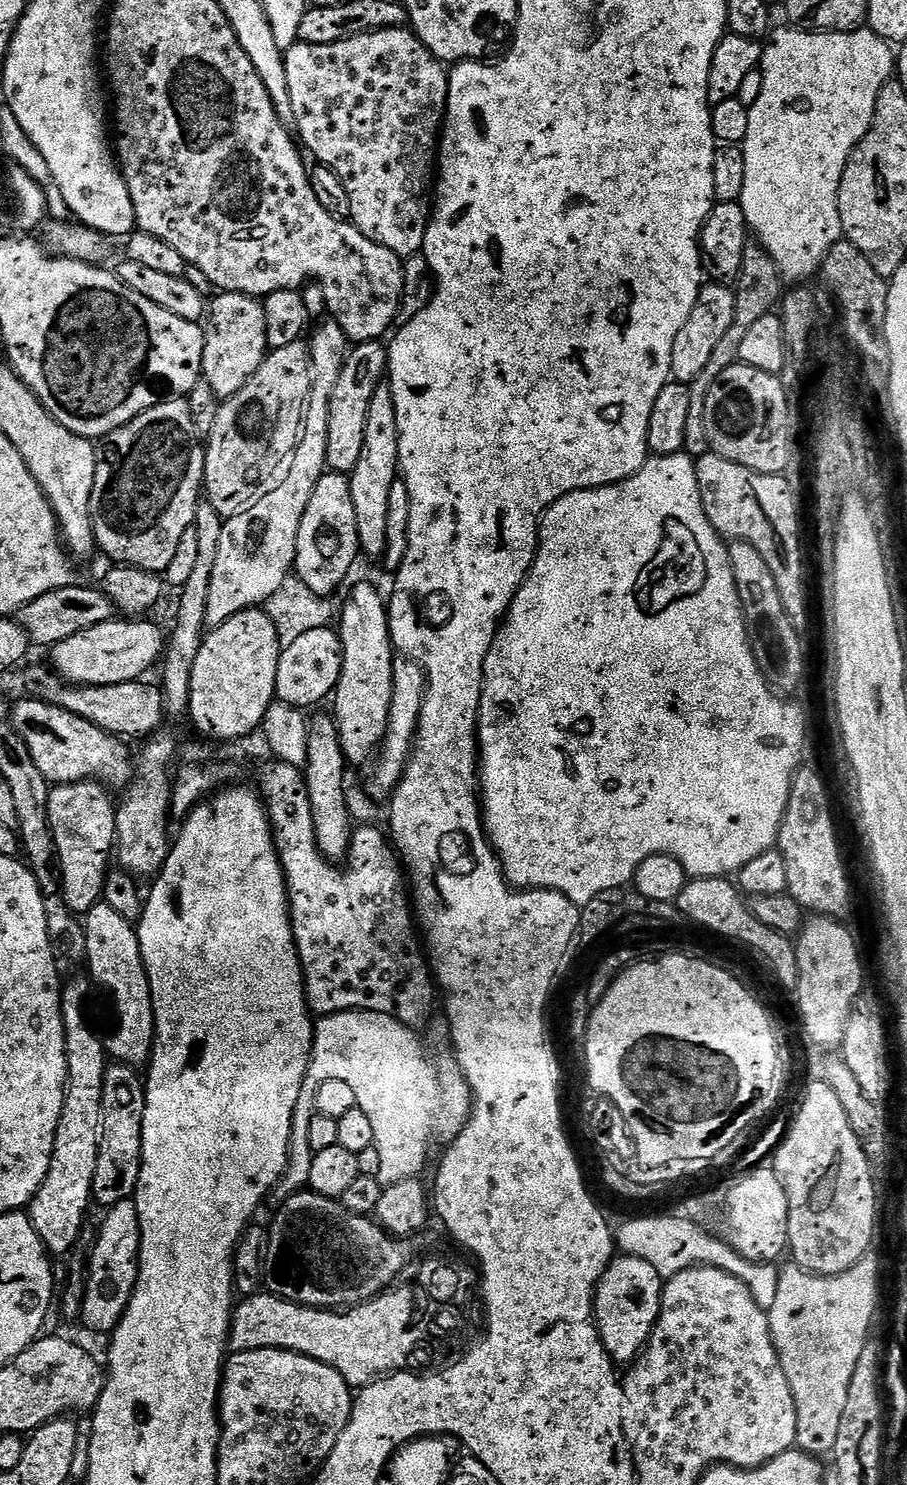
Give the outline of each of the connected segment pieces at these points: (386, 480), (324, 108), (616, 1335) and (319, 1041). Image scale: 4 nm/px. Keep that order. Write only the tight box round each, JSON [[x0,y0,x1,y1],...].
[[350,383,398,557],[284,27,449,258],[594,1254,665,1365],[271,1012,472,1205]]

